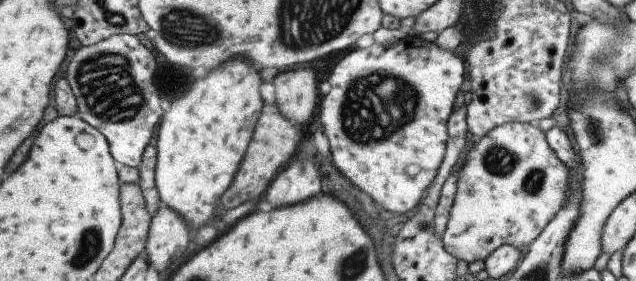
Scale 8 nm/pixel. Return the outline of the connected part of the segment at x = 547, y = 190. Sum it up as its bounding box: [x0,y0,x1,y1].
[443,122,572,264]

